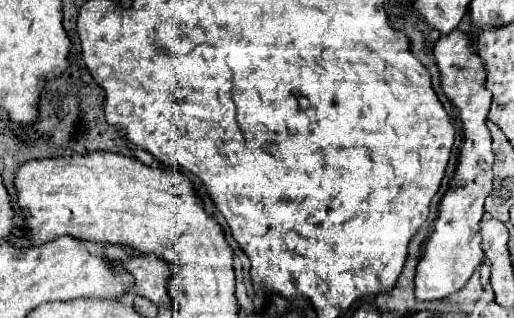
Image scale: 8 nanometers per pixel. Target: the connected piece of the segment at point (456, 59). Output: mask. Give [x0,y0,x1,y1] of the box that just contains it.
[416,30,492,300]

